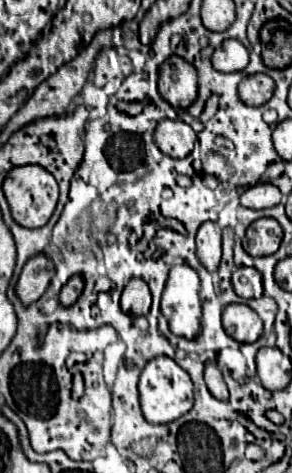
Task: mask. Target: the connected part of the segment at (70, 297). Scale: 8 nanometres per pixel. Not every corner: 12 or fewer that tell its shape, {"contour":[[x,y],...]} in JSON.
{"contour":[[81,276],[69,278],[61,288],[59,302],[65,308],[77,302],[83,290]]}

